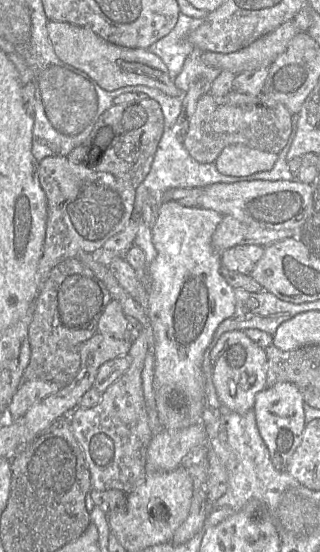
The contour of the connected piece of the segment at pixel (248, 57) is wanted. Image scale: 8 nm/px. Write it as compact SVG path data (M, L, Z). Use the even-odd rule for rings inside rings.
M289 20L236 52L203 52L201 59L207 66L228 70L235 75L260 67L270 67L298 32L293 20Z

